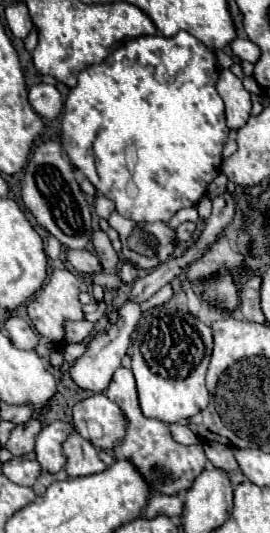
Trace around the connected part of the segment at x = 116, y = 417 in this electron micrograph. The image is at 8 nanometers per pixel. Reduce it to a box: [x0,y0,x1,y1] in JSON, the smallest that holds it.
[73,393,125,451]

